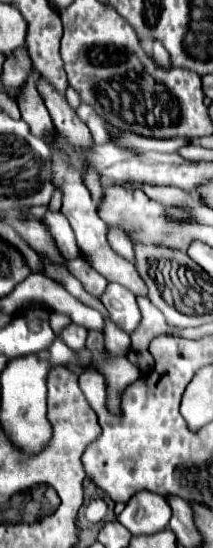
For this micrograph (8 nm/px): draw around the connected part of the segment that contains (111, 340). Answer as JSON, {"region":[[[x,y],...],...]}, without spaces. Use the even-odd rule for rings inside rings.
{"region":[[[106,321],[106,331],[104,331],[104,343],[106,343],[106,349],[110,353],[116,353],[116,355],[124,355],[128,345],[130,345],[130,337],[128,333],[120,331],[114,323]]]}

